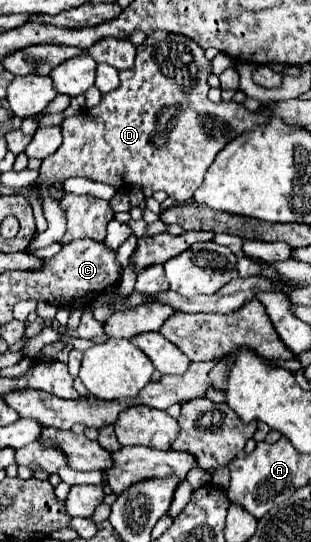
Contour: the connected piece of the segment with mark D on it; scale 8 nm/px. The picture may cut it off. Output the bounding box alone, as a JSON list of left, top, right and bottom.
[31,30,265,248]

